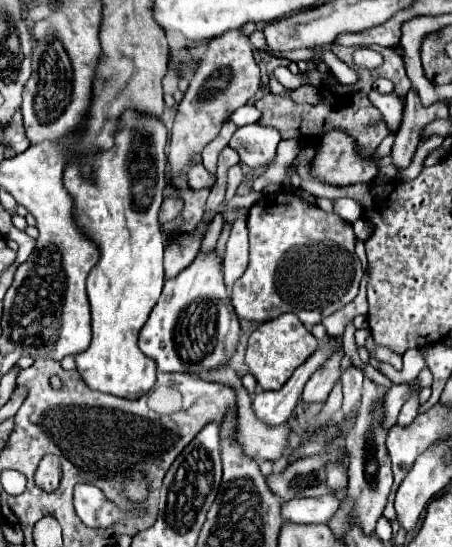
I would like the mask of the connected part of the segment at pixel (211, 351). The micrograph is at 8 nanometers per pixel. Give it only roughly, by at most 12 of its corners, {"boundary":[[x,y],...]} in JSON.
{"boundary":[[200,250],[166,280],[140,332],[162,372],[236,352],[222,258]]}

